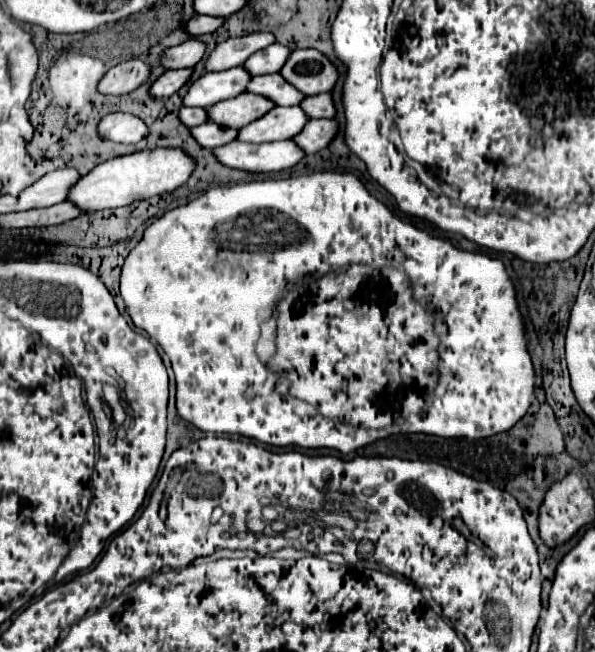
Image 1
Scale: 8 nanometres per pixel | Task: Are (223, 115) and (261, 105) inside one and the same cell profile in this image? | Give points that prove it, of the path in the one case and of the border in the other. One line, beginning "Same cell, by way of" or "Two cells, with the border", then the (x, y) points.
Same cell, by way of (242, 111)

